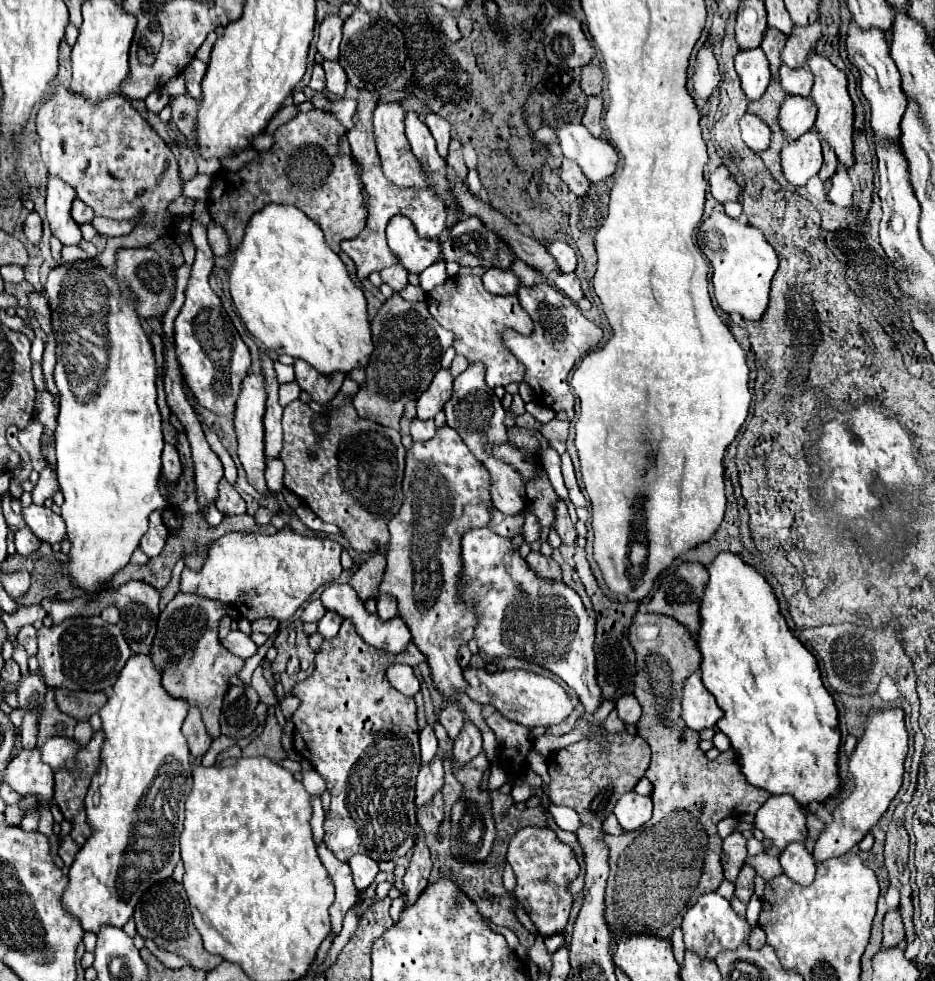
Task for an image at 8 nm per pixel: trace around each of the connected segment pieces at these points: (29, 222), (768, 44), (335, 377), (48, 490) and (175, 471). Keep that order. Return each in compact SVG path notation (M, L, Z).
M30 212L30 216L26 218L24 234L26 234L28 242L32 242L34 246L40 244L40 238L42 238L42 218L36 212Z
M766 28L766 34L764 34L764 40L760 44L760 48L764 50L768 62L770 62L770 72L774 76L778 76L778 68L782 66L782 60L780 60L780 52L784 48L784 42L786 42L786 36L780 34L780 30L776 28Z
M304 360L294 362L294 372L300 388L306 390L316 402L330 402L340 390L342 380L346 378L344 372L336 372L330 376L320 374L318 370L314 370L314 366L308 366Z
M46 464L46 468L40 472L40 480L38 480L36 488L32 490L32 500L34 500L34 504L44 504L44 500L50 498L56 490L58 490L56 474L54 474L54 472L50 470L50 466Z
M166 444L164 452L162 452L162 474L166 476L169 486L176 484L182 472L180 466L180 458L178 458L178 450L174 444Z

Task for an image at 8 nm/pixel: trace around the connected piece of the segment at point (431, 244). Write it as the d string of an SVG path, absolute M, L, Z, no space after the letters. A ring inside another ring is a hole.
M394 216L386 228L388 246L396 254L398 264L410 274L422 274L440 258L438 240L424 240L416 234L410 218Z

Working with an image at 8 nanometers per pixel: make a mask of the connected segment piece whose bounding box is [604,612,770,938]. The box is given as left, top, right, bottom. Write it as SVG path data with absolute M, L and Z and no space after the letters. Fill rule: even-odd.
M636 614L630 626L630 644L636 652L636 678L634 678L634 696L642 706L642 718L638 720L638 736L642 736L652 748L652 762L646 770L646 778L652 782L653 815L650 822L634 832L624 832L620 836L604 834L604 844L608 846L608 864L610 876L606 884L606 924L612 936L622 934L646 934L658 938L670 938L676 928L680 928L684 914L690 906L696 904L698 896L712 892L724 880L724 870L720 864L722 854L722 838L716 832L716 824L726 816L752 814L768 800L768 792L752 786L744 774L740 774L740 764L736 760L736 752L730 748L721 753L715 760L706 758L706 754L698 748L698 732L686 728L680 718L680 692L684 680L700 670L702 656L696 648L696 640L692 632L676 622L670 616L660 614ZM650 630L652 636L644 636L642 632Z

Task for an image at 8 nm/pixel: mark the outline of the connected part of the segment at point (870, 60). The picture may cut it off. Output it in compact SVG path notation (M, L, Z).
M850 18L848 34L846 34L846 50L848 50L848 60L860 70L860 88L872 110L872 130L876 134L876 140L898 142L900 120L908 102L900 86L900 72L896 68L896 62L892 62L888 50L888 36L876 28L860 30L860 26L856 26L856 22L852 22Z

